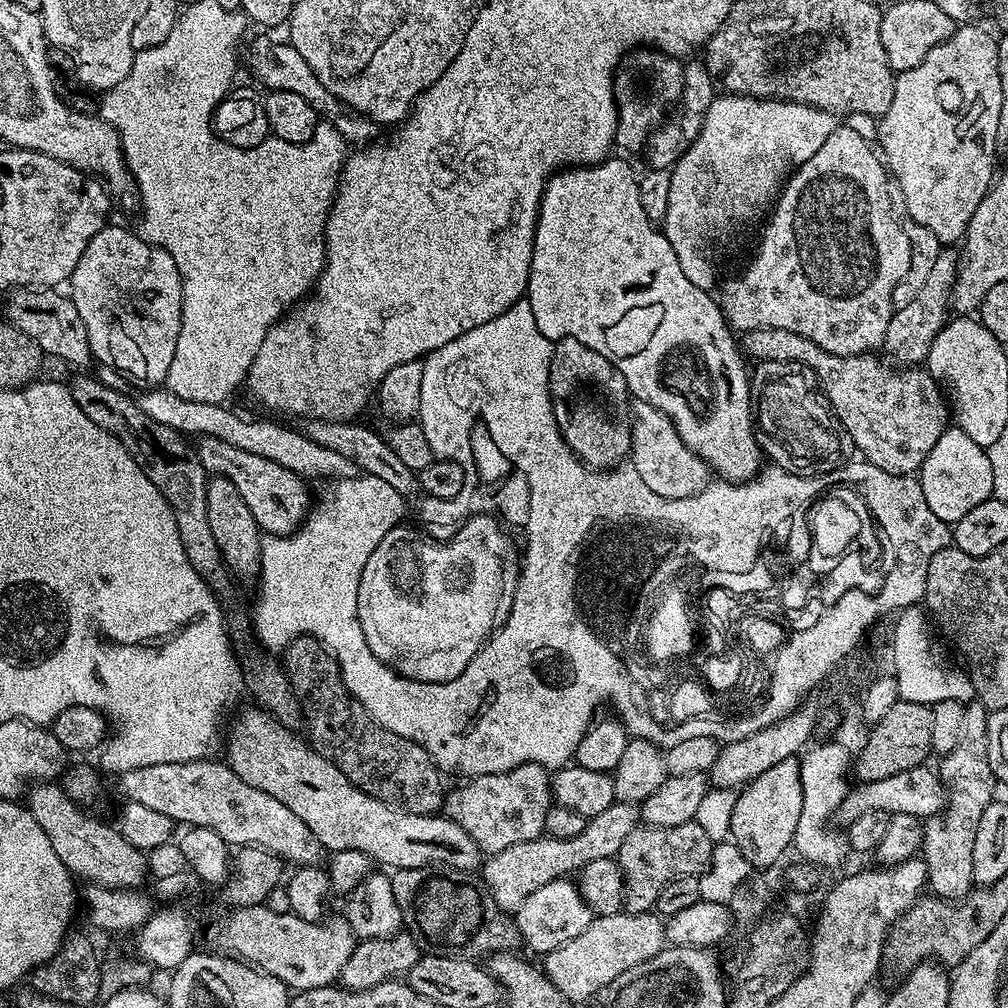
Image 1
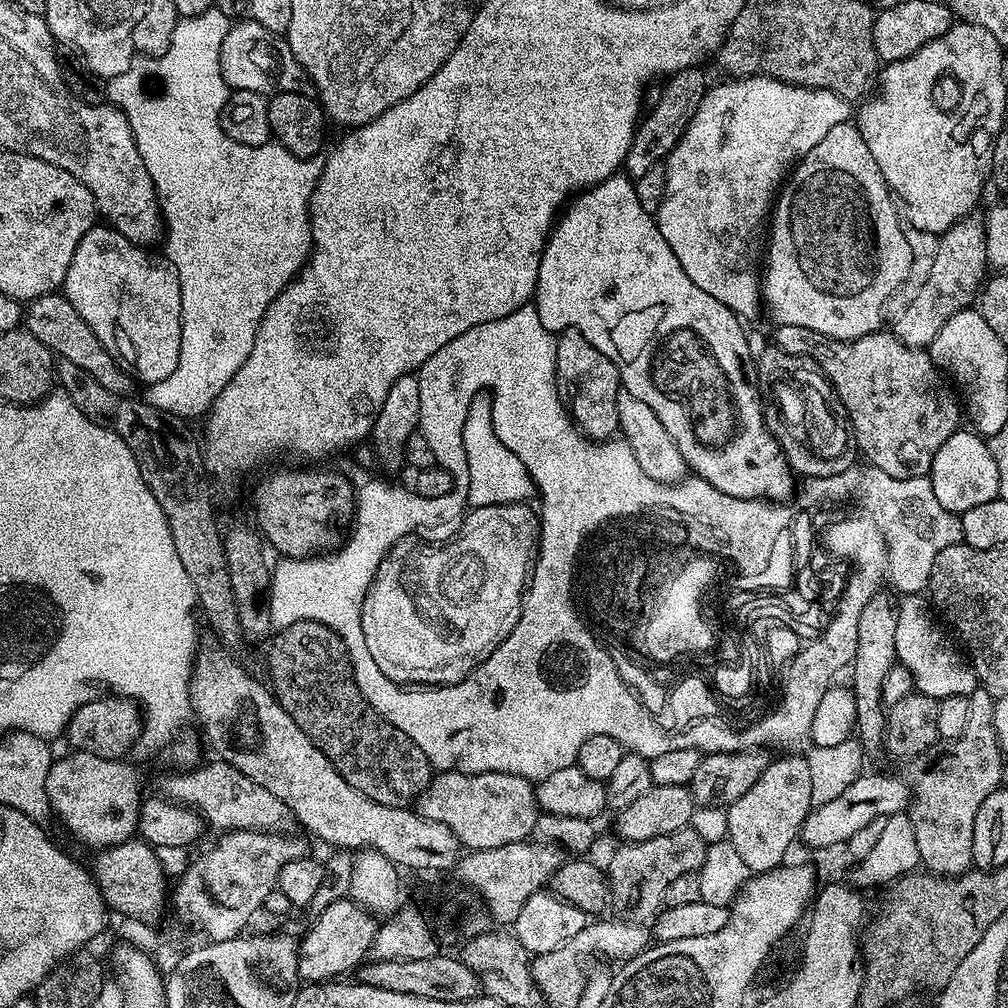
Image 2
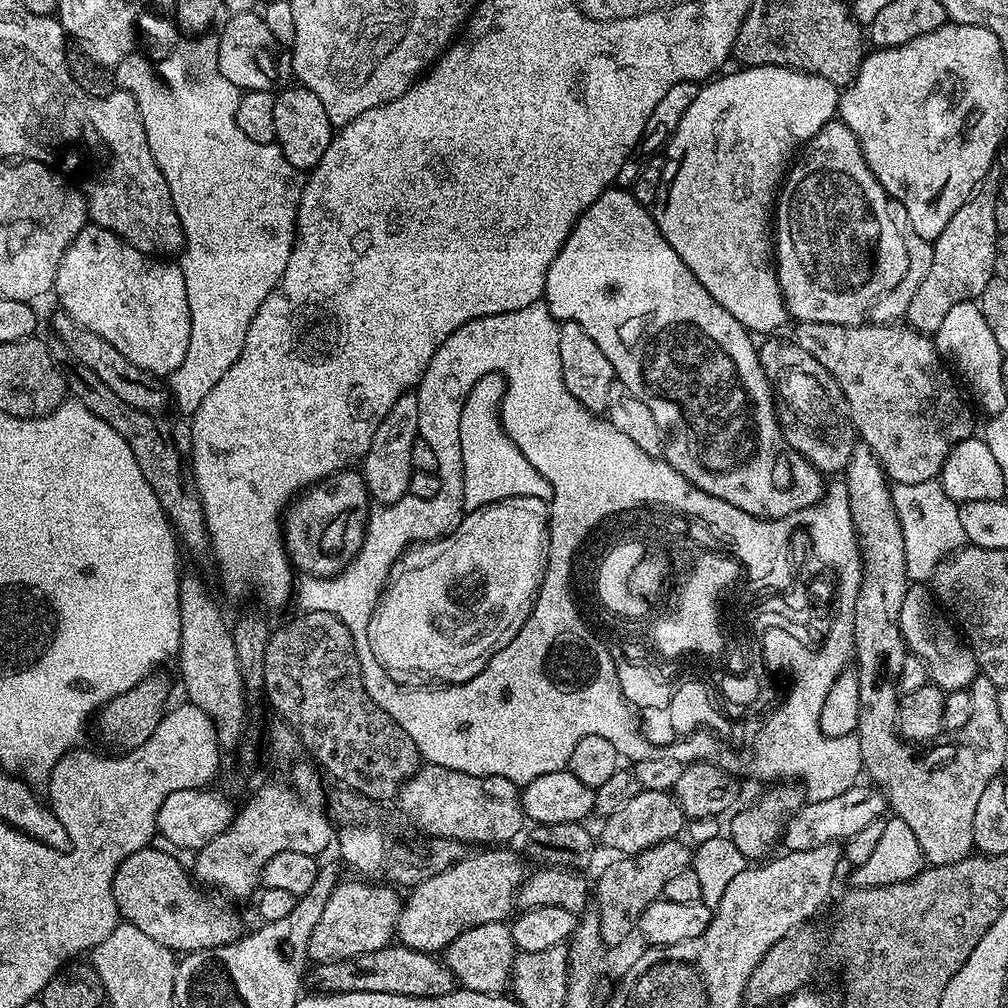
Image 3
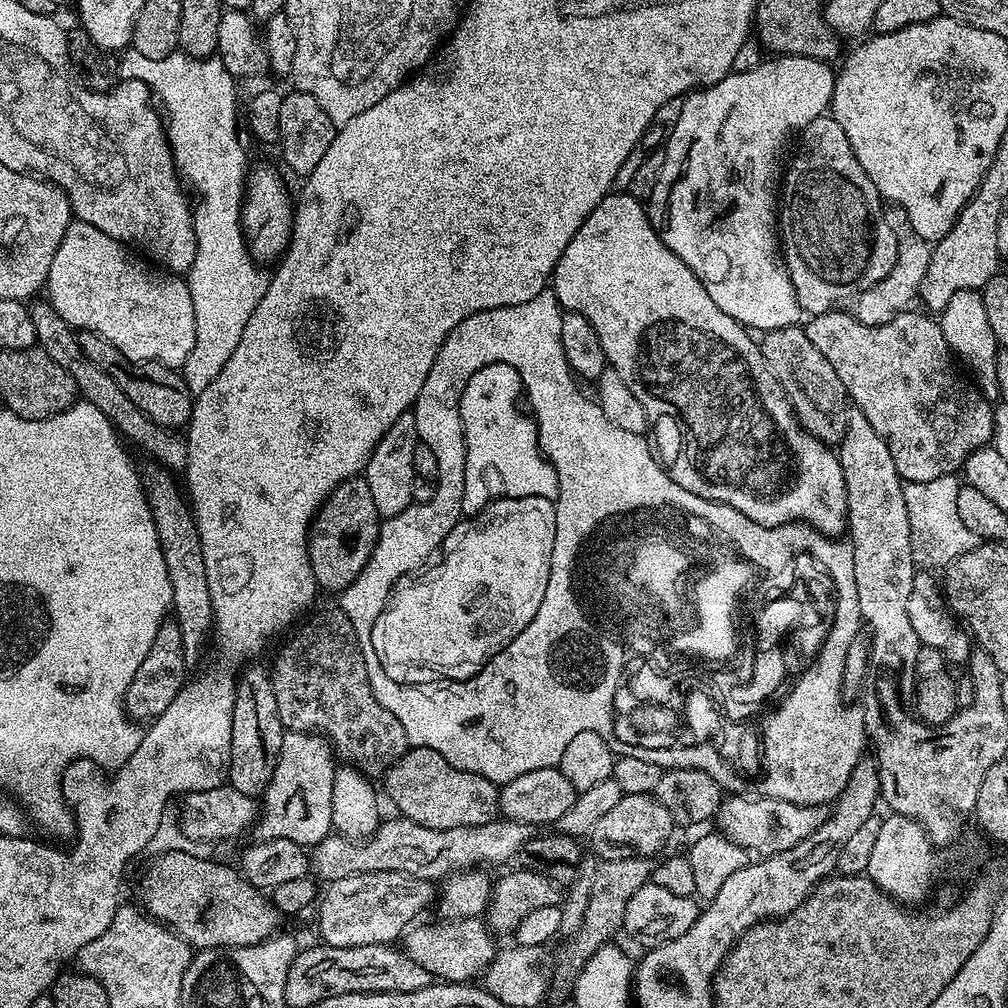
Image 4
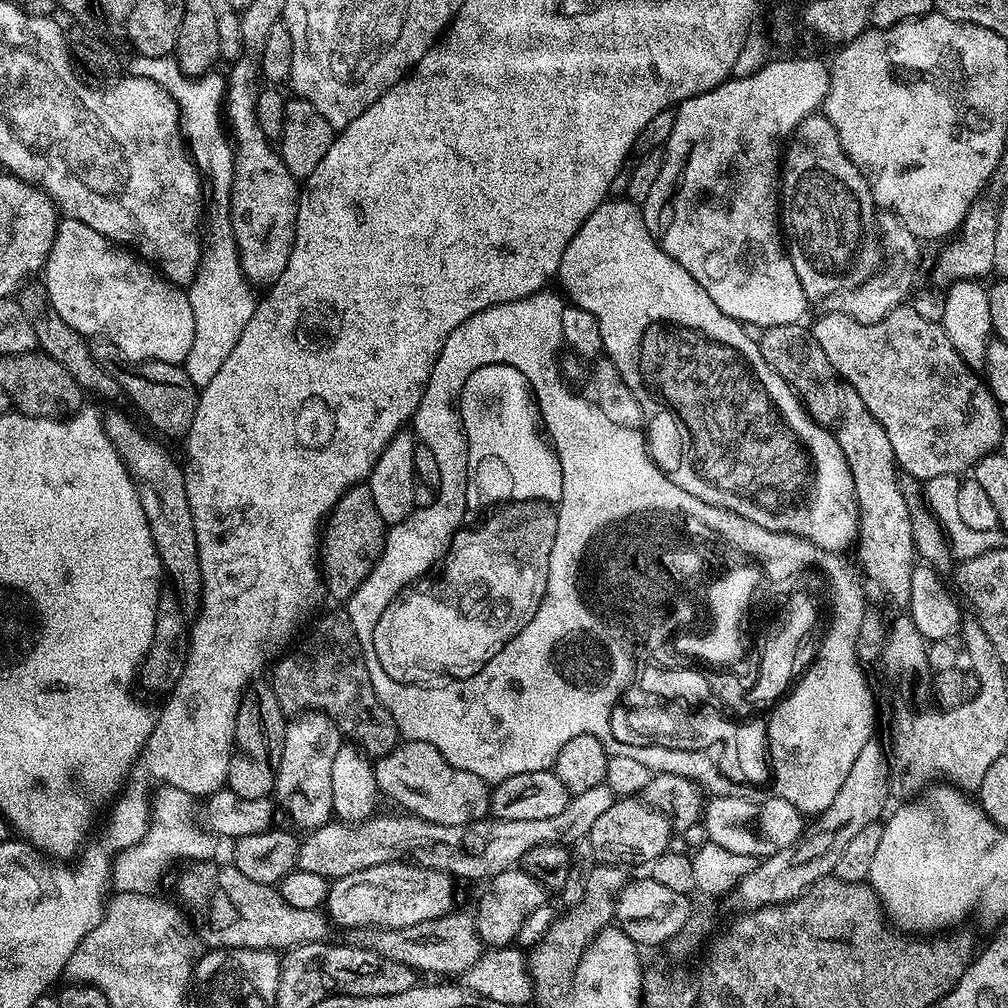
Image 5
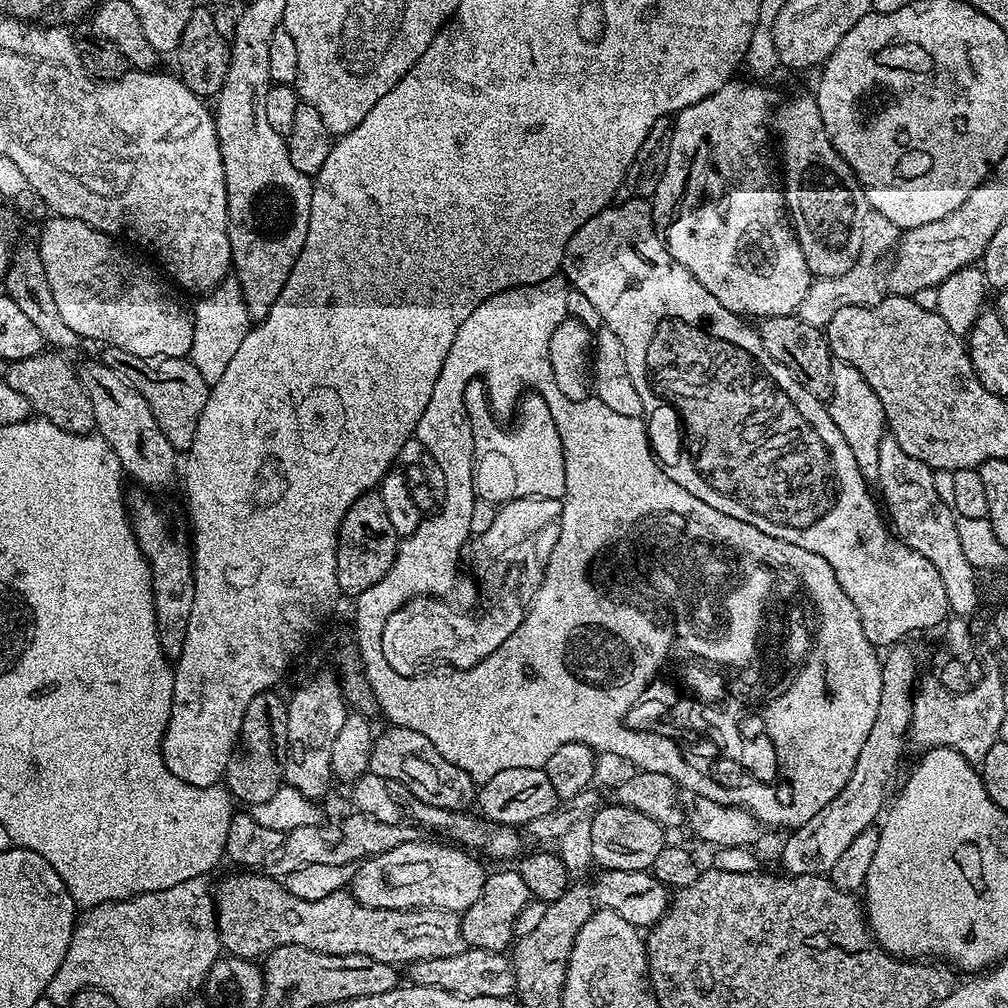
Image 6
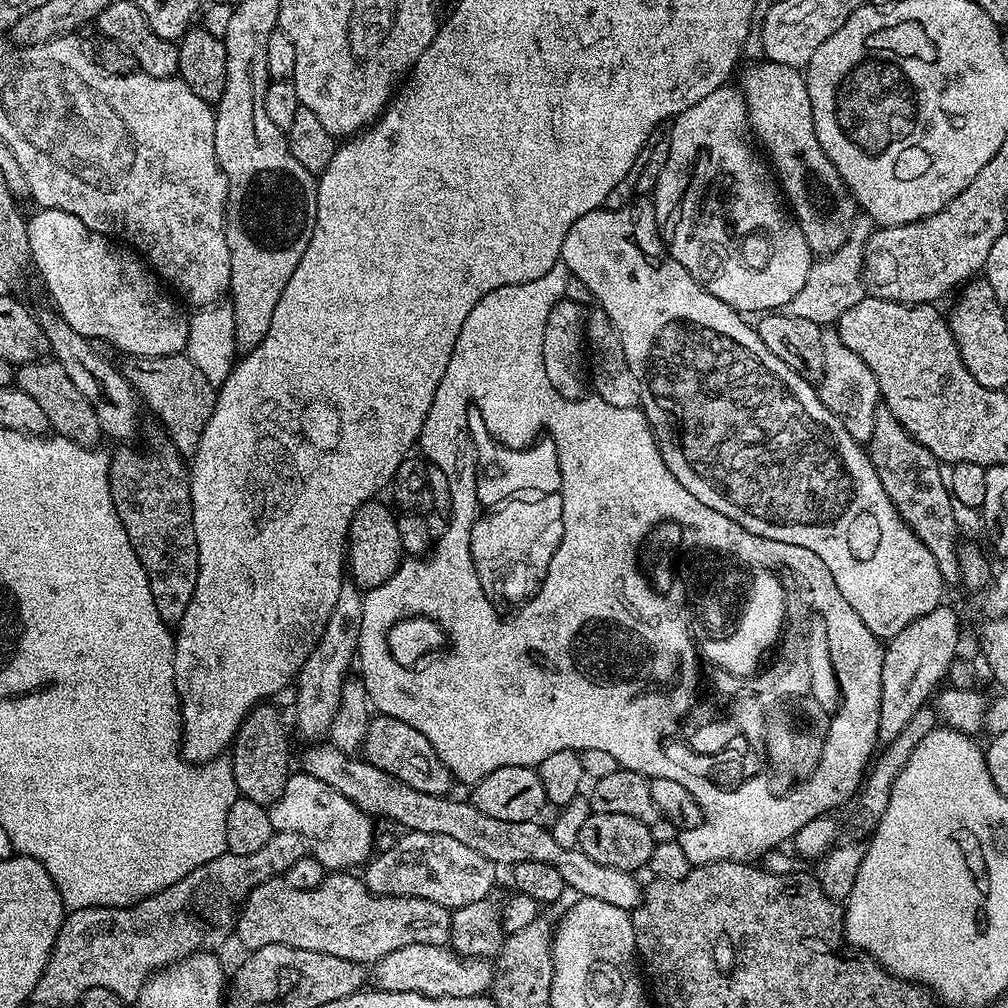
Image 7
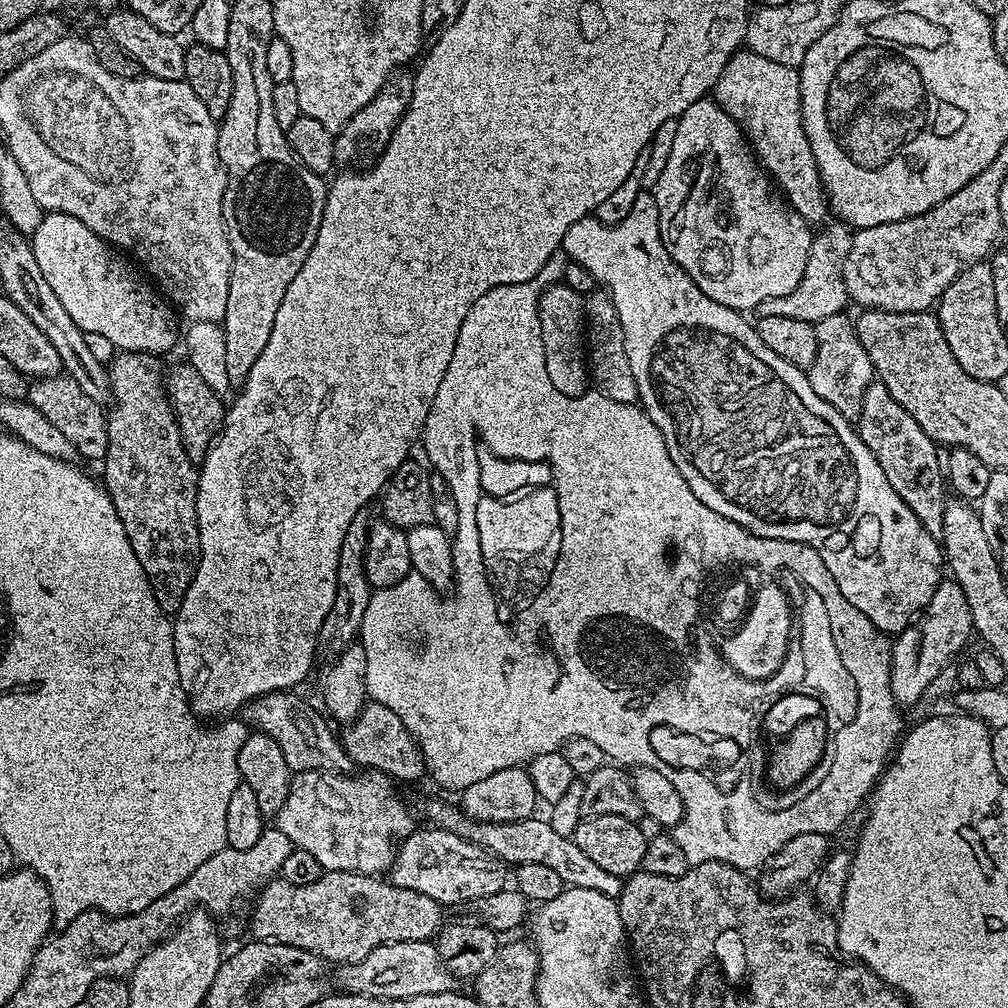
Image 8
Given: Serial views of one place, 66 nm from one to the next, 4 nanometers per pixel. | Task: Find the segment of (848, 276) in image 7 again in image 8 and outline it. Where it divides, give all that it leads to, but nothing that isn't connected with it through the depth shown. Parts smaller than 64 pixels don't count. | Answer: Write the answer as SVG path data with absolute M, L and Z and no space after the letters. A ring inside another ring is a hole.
M832 222L820 231L813 235L810 254L806 258L806 270L802 274L802 282L798 282L798 286L794 286L790 294L776 298L776 304L772 304L772 312L776 312L774 318L802 318L802 322L816 325L822 318L835 312L844 312L849 307L850 301L848 292L844 289L842 275L844 255L848 253L849 229Z

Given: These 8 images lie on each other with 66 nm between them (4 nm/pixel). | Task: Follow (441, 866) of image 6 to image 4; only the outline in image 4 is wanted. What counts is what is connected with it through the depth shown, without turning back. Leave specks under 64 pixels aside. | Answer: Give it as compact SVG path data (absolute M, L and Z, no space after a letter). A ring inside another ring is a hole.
M407 872L354 874L331 881L327 888L328 893L325 896L323 893L318 904L319 939L331 948L392 944L395 936L399 937L413 923L411 920L438 896L438 888L433 881L418 880Z

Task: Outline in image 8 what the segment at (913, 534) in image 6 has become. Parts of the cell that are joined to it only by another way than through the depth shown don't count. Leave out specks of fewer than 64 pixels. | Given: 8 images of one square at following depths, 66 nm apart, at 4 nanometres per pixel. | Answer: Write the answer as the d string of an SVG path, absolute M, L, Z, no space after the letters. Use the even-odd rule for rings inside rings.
M873 382L862 398L858 431L862 442L866 442L874 458L878 458L878 466L882 466L886 480L890 486L894 486L902 502L906 502L906 506L918 514L918 520L922 526L926 526L931 536L939 538L950 496L946 491L946 480L938 470L938 445L928 437L926 430L922 430L922 426L918 426L918 422L914 422L912 415L894 400L894 394L890 394L890 390L879 382Z

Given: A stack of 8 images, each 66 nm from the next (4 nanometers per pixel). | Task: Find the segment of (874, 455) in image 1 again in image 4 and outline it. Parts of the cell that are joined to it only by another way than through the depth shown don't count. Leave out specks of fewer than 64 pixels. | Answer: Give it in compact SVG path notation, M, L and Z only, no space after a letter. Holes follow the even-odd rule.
M848 310L823 312L817 316L812 316L809 319L809 324L805 323L803 325L806 338L810 338L810 342L814 342L814 346L826 358L826 362L830 362L830 366L834 366L834 374L838 374L838 378L842 378L842 386L848 391L849 401L868 419L870 426L874 426L874 430L878 430L878 434L886 442L886 446L890 446L890 458L894 458L894 466L898 470L901 481L910 484L926 483L943 475L959 473L966 464L968 456L985 447L993 439L995 430L994 408L993 405L988 405L991 404L989 397L985 396L975 383L969 382L967 384L964 381L965 373L963 371L960 373L956 369L957 361L954 359L954 353L942 334L939 323L931 315L925 314L923 311L920 311L921 313L912 311L899 312L893 320L886 322L882 326L866 326L862 322L858 322L851 311Z

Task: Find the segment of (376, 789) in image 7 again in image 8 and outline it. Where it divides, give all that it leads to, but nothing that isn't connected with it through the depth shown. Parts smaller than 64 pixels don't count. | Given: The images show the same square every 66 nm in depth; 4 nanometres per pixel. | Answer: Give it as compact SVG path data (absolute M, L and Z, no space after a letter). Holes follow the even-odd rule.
M289 690L259 696L244 705L243 719L255 731L264 732L270 738L274 738L274 742L278 742L282 750L282 758L286 758L286 766L290 766L293 773L351 773L354 768L352 759L346 754L341 737L337 733L336 736L332 733L333 725L319 711L316 713L302 697L295 696L296 694L295 691ZM428 800L424 804L424 816L429 825L441 828L447 832L458 834L466 842L476 844L494 854L505 865L515 866L526 862L538 862L542 866L551 866L560 877L564 885L582 890L598 890L598 894L616 898L622 887L621 877L602 870L585 852L578 850L571 836L563 836L549 824L547 819L515 820L514 822L478 822L470 818L455 803L447 804L444 800Z

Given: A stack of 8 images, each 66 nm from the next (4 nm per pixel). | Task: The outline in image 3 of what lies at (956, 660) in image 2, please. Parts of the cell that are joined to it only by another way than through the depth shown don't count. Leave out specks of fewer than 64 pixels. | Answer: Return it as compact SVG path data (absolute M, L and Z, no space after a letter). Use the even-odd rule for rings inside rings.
M913 583L906 594L906 602L902 602L900 615L900 629L904 635L904 642L911 655L917 656L928 664L931 683L941 688L944 693L952 694L952 692L962 691L963 688L964 691L971 689L972 683L976 681L978 669L972 649L961 639L955 627L952 629L944 625L943 619L945 620L945 617L938 611L933 593L923 583Z

